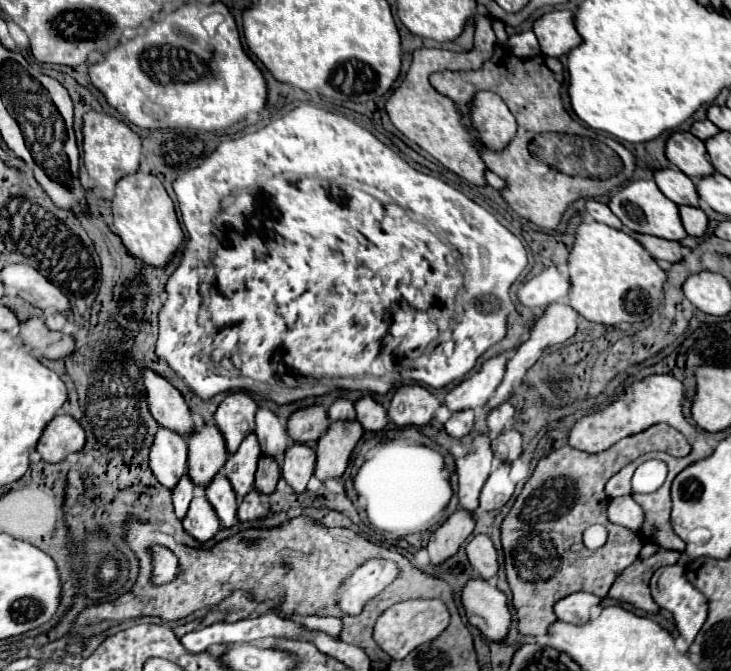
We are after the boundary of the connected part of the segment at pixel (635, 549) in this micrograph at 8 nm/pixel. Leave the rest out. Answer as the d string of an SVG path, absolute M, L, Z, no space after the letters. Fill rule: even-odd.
M659 423L637 435L621 439L619 443L615 443L611 449L607 449L603 453L585 453L585 451L579 451L573 447L561 447L539 461L539 465L535 467L535 473L525 483L521 495L517 497L515 505L511 507L509 515L505 517L505 521L501 525L501 541L503 541L503 549L505 549L505 569L507 569L509 585L513 589L513 607L519 617L521 635L537 637L537 635L549 633L549 625L553 625L557 621L557 617L553 613L553 605L561 597L567 597L577 591L597 593L597 589L611 589L617 575L621 575L621 571L625 571L631 563L637 561L643 541L641 541L639 533L635 533L627 527L621 527L621 525L613 525L607 519L609 499L603 489L605 489L605 483L615 473L619 473L627 463L635 461L637 457L641 457L643 453L649 453L649 451L667 451L675 457L685 457L691 453L691 445L683 437L681 431L677 431L665 423ZM595 523L603 523L609 527L609 539L601 549L591 551L583 545L583 531Z

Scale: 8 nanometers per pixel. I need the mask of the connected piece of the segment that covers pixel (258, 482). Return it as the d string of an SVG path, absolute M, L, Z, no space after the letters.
M263 455L259 459L259 467L257 467L257 475L255 475L255 489L263 495L271 495L275 491L279 477L281 477L281 471L279 471L277 461Z

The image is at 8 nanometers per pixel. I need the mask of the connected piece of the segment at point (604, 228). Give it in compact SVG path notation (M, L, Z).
M597 221L577 227L569 255L569 275L569 303L587 321L607 327L617 323L647 323L663 305L667 271L659 267L653 255L645 253L643 245L633 235Z

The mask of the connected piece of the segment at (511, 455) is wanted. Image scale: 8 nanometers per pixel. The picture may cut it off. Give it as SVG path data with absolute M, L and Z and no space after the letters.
M505 431L493 439L491 449L503 463L513 463L523 453L523 437L519 431Z

